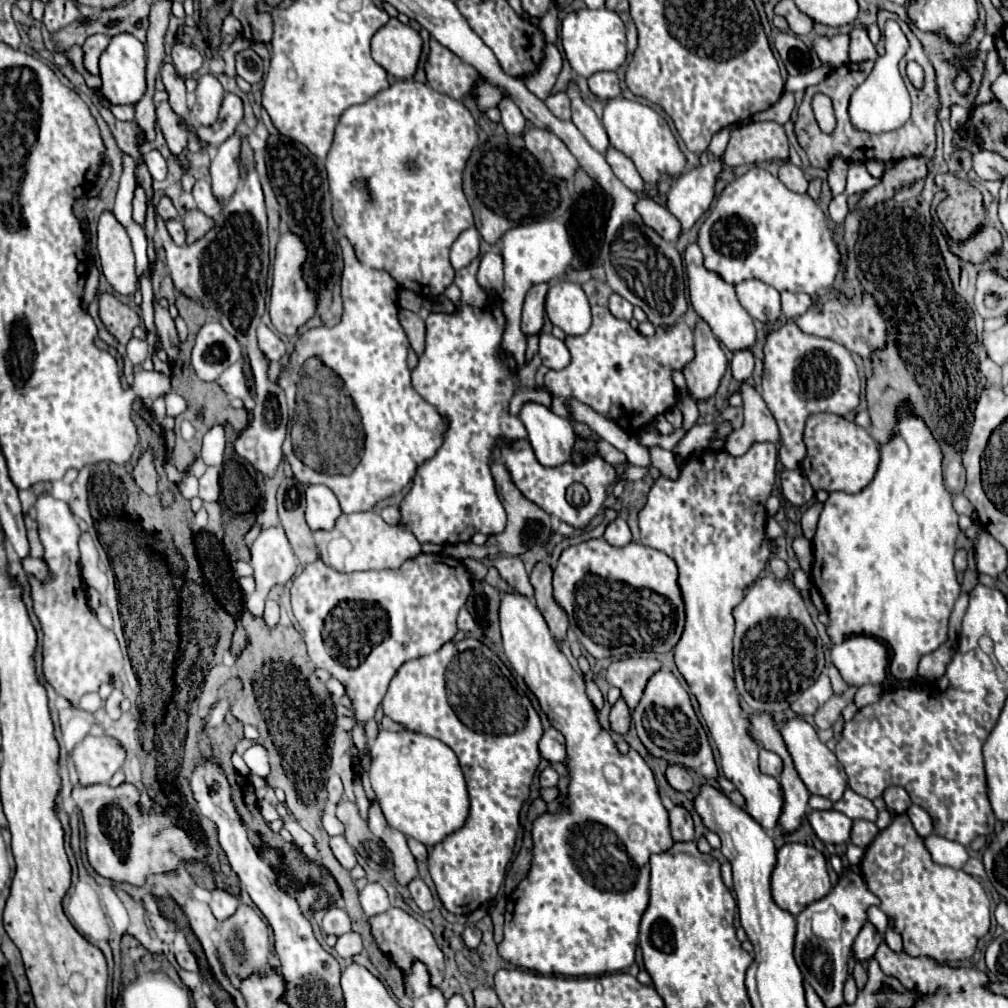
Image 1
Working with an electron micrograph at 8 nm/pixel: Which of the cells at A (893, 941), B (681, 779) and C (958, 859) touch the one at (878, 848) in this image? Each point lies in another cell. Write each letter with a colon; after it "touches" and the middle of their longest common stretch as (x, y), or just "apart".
A: touches (899, 934)
B: apart
C: touches (936, 862)

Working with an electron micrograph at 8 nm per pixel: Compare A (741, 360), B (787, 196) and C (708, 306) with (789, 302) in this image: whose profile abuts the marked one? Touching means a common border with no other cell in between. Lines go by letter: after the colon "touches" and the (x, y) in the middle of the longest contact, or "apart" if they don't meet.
A: apart
B: touches (798, 292)
C: apart

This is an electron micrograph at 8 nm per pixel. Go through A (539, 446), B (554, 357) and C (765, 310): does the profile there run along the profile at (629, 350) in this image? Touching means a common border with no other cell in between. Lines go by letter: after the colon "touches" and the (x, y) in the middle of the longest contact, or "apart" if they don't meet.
A: touches (565, 418)
B: touches (570, 358)
C: apart

